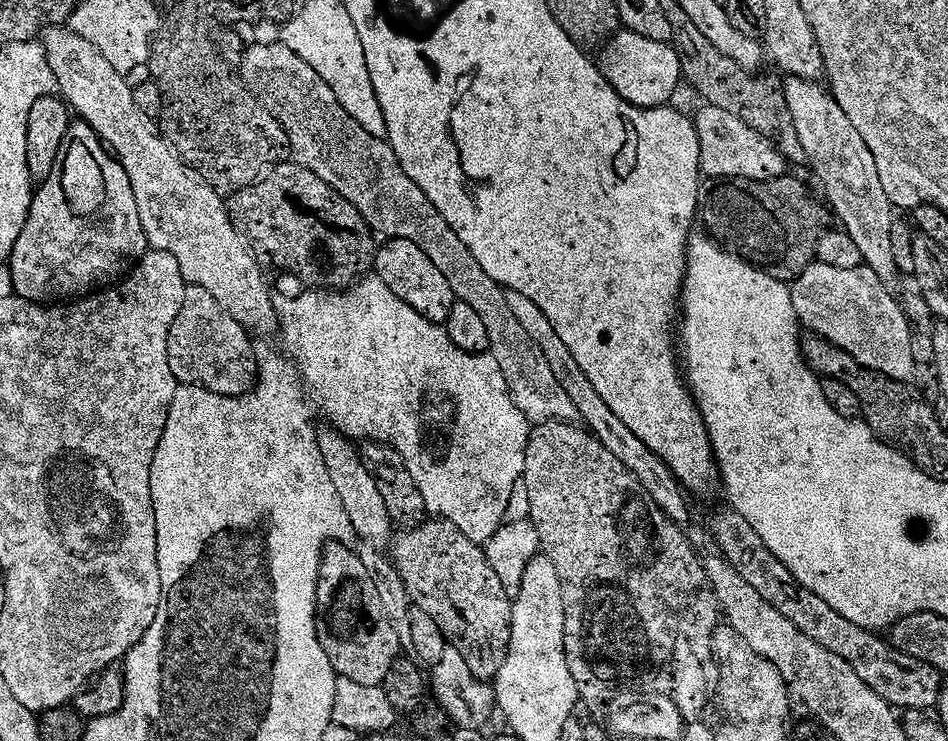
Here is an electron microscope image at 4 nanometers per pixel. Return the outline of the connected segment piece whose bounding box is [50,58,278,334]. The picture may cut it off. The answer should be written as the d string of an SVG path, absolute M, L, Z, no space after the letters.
M52 58L50 59L50 70L54 72L54 78L56 79L56 86L59 95L66 101L69 109L71 109L75 115L77 112L77 114L80 115L77 117L79 117L83 123L89 124L89 126L95 130L96 135L99 136L100 139L104 141L105 145L107 145L107 147L118 157L121 166L124 168L125 177L127 177L132 183L134 198L138 202L138 214L140 215L140 221L144 227L144 232L148 235L149 245L151 245L155 251L168 252L171 256L176 258L178 260L178 266L180 267L180 273L183 274L185 281L187 281L189 285L201 288L202 290L206 290L210 293L211 296L213 296L213 298L216 299L217 302L224 307L224 309L226 309L227 312L232 315L232 317L235 318L243 328L248 329L249 333L275 333L278 328L276 322L276 309L274 307L273 297L270 295L270 292L268 296L268 288L264 285L264 276L260 273L260 271L262 271L261 265L258 263L256 257L253 256L247 244L244 243L243 238L234 230L234 226L228 217L228 211L223 205L222 198L218 194L213 194L212 191L209 191L209 189L205 187L205 184L201 183L201 180L195 180L195 177L191 176L190 170L185 170L185 168L180 167L176 153L172 151L172 145L165 142L159 135L157 135L154 131L153 125L150 123L149 117L145 116L144 111L140 108L139 104L137 104L136 93L133 85L126 79L125 73L120 72L110 62L103 60L103 58L95 59L96 60L58 60L58 58Z

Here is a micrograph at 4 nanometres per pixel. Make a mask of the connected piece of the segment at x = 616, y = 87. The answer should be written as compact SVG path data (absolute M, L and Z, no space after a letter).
M617 31L605 52L599 53L598 67L612 89L635 108L662 108L673 103L672 95L682 84L680 59L671 43L650 42L642 34Z

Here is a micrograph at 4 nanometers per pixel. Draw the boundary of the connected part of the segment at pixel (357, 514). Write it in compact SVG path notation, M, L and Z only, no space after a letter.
M331 426L325 428L325 432L321 431L318 436L322 462L326 462L326 470L330 470L330 482L334 482L342 498L342 506L346 506L346 514L350 514L350 522L354 522L357 537L388 535L391 537L394 525L386 510L386 502L382 502L382 494L378 494L376 480L360 459L357 445L355 443L352 445L353 441L335 428Z

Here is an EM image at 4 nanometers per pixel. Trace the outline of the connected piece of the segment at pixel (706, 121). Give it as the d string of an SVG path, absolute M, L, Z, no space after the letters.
M704 104L694 115L698 150L700 151L700 170L705 177L713 176L713 181L721 180L753 180L754 182L770 182L782 178L789 171L789 157L785 156L773 141L758 134L742 118L734 118L734 114L726 110L718 110L718 106Z

